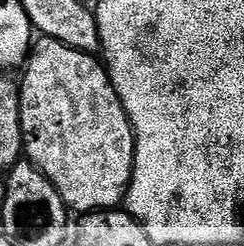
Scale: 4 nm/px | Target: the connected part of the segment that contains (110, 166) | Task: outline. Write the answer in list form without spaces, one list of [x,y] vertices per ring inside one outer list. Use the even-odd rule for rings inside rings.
[[[42,38],[33,47],[32,53],[24,67],[26,79],[21,79],[22,99],[20,100],[20,124],[24,132],[24,154],[31,166],[38,171],[60,192],[64,204],[71,211],[78,210],[79,215],[92,214],[96,210],[112,210],[121,207],[126,201],[126,191],[130,189],[132,172],[134,171],[134,129],[120,104],[120,96],[116,96],[116,88],[112,88],[106,67],[95,55],[85,54],[83,50],[68,48],[51,38]]]

